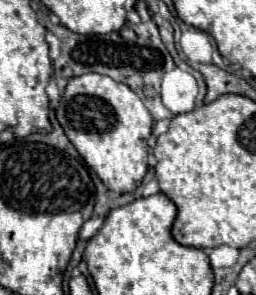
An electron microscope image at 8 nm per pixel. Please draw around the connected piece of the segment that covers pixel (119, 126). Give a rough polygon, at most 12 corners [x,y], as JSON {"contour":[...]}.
{"contour":[[70,78],[56,118],[108,190],[140,186],[152,116],[126,84]]}

